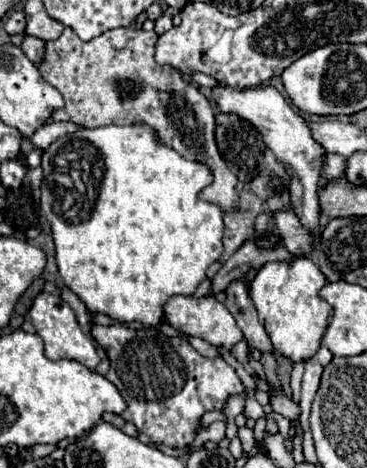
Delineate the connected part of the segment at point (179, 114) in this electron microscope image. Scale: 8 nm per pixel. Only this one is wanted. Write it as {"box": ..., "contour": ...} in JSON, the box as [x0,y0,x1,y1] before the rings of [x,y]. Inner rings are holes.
{"box":[37,27,237,211],"contour":[[[69,27],[61,33],[59,39],[45,43],[45,53],[41,63],[37,65],[41,77],[59,89],[59,93],[65,99],[65,107],[57,109],[51,113],[49,123],[55,121],[71,121],[83,129],[93,129],[93,127],[103,127],[109,123],[147,123],[153,127],[161,141],[169,147],[173,147],[179,155],[187,159],[197,159],[203,161],[211,167],[215,179],[209,187],[201,191],[201,199],[209,203],[217,203],[223,211],[231,211],[237,207],[237,177],[229,171],[227,163],[223,161],[217,143],[215,143],[215,109],[211,103],[199,93],[199,89],[183,79],[183,75],[169,65],[159,65],[153,55],[155,55],[155,45],[157,45],[159,35],[155,31],[145,31],[145,29],[133,29],[133,27],[119,27],[113,31],[107,31],[91,41],[81,41]]]}

